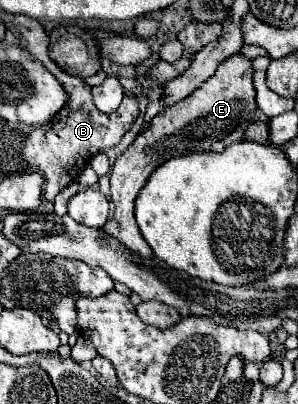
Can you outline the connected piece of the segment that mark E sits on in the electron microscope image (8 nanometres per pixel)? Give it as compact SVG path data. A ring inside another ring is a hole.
M235 54L229 60L225 60L207 82L203 82L191 96L187 96L187 100L181 100L179 104L173 104L171 108L159 112L151 120L149 128L139 132L133 144L127 150L123 150L123 154L115 160L111 168L111 200L115 204L115 214L111 220L107 220L103 230L115 236L129 250L139 252L139 256L153 256L133 216L135 198L139 190L145 186L151 172L169 158L209 150L213 142L223 140L239 124L251 120L255 108L257 104L255 104L251 60Z

